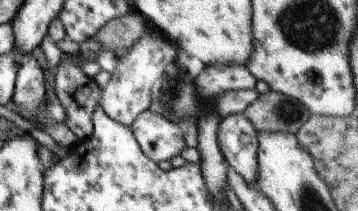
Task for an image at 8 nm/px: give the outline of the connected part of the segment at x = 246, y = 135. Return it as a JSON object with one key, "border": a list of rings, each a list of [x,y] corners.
{"border":[[[243,113],[230,114],[220,121],[218,146],[229,166],[244,178],[248,186],[262,192],[256,186],[260,180],[257,161],[258,135],[252,122]]]}

